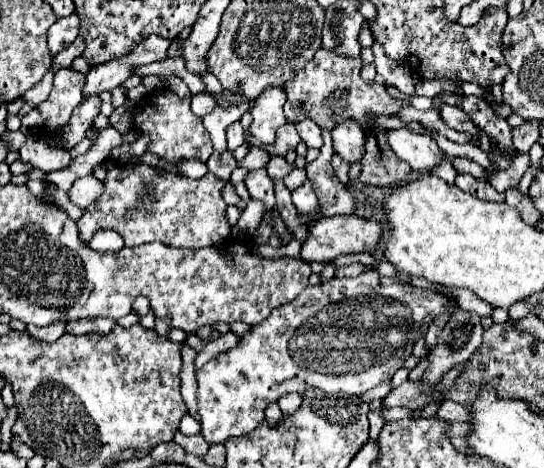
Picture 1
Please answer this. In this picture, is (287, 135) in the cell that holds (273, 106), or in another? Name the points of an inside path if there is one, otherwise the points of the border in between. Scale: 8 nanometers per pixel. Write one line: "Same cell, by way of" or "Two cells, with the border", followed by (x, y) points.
Two cells, with the border (266, 147), (274, 146), (274, 143), (277, 141), (277, 130), (279, 130), (281, 126), (287, 125), (289, 122)

